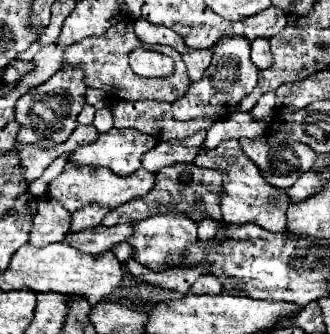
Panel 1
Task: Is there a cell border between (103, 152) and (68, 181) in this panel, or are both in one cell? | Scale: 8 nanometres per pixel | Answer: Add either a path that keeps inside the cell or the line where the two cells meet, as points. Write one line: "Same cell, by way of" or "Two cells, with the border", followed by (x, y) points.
Two cells, with the border (68, 163), (94, 167), (104, 166), (117, 174), (117, 176), (122, 177), (132, 176), (133, 172), (142, 167)

